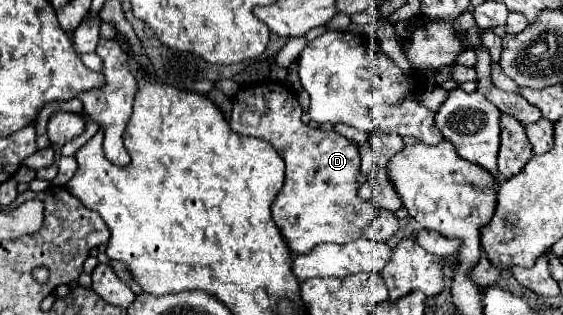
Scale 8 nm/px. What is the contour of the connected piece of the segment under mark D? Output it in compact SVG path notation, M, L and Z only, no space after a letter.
M264 82L238 90L232 104L230 128L236 134L270 142L286 162L286 180L272 204L272 220L292 254L308 252L322 242L346 244L364 236L378 208L358 196L360 152L352 140L334 130L304 124L296 96L280 82Z

